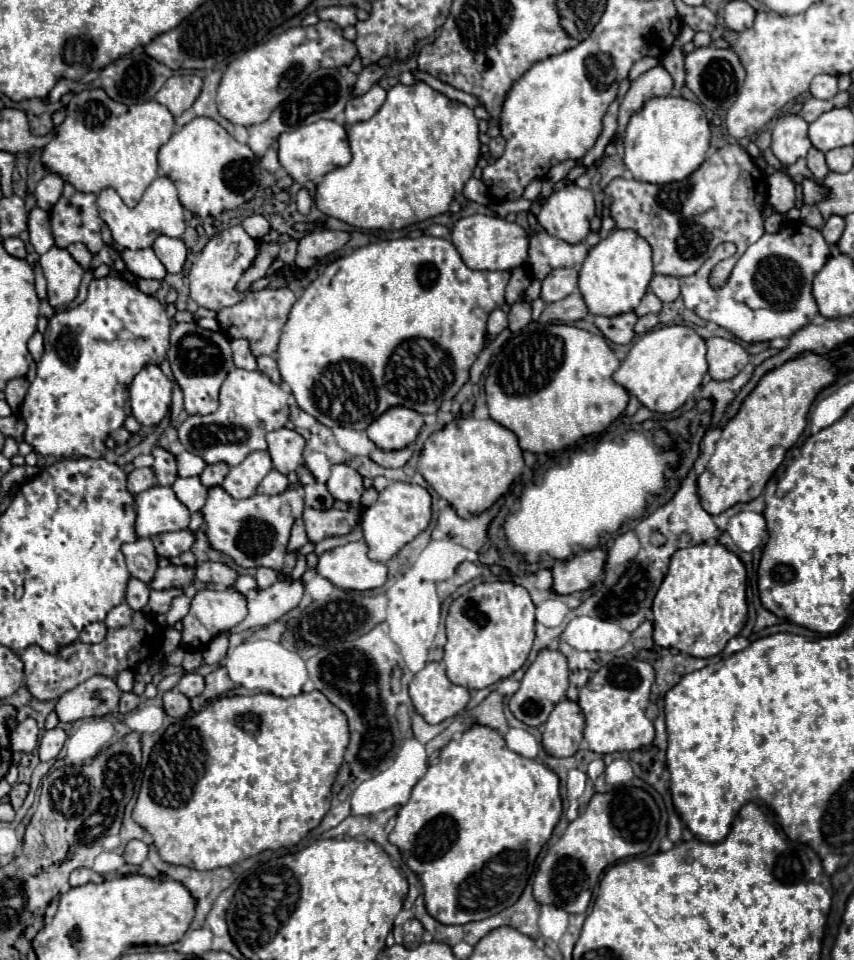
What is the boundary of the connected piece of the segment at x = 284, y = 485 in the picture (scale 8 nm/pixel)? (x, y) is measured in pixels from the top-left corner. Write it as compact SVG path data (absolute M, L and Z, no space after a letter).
M271 470L263 480L261 484L257 486L257 494L281 494L289 488L289 480L285 474L277 472L277 470Z

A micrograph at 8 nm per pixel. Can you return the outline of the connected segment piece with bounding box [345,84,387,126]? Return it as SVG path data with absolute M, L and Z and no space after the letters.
M375 84L363 96L349 98L349 104L345 106L345 126L369 120L381 108L381 104L385 102L385 96L387 92L379 84Z

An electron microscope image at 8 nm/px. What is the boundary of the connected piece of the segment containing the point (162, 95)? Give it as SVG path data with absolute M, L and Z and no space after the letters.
M195 74L171 76L163 84L163 88L157 92L155 100L159 104L167 106L173 116L179 116L187 108L191 108L191 104L197 100L197 96L201 92L201 86L203 86L203 80Z

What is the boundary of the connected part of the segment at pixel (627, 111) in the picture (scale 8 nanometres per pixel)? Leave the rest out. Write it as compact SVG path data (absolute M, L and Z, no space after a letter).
M661 64L641 74L637 80L633 80L619 106L619 130L617 130L619 138L633 112L637 112L649 98L669 96L671 92L673 92L673 78Z

